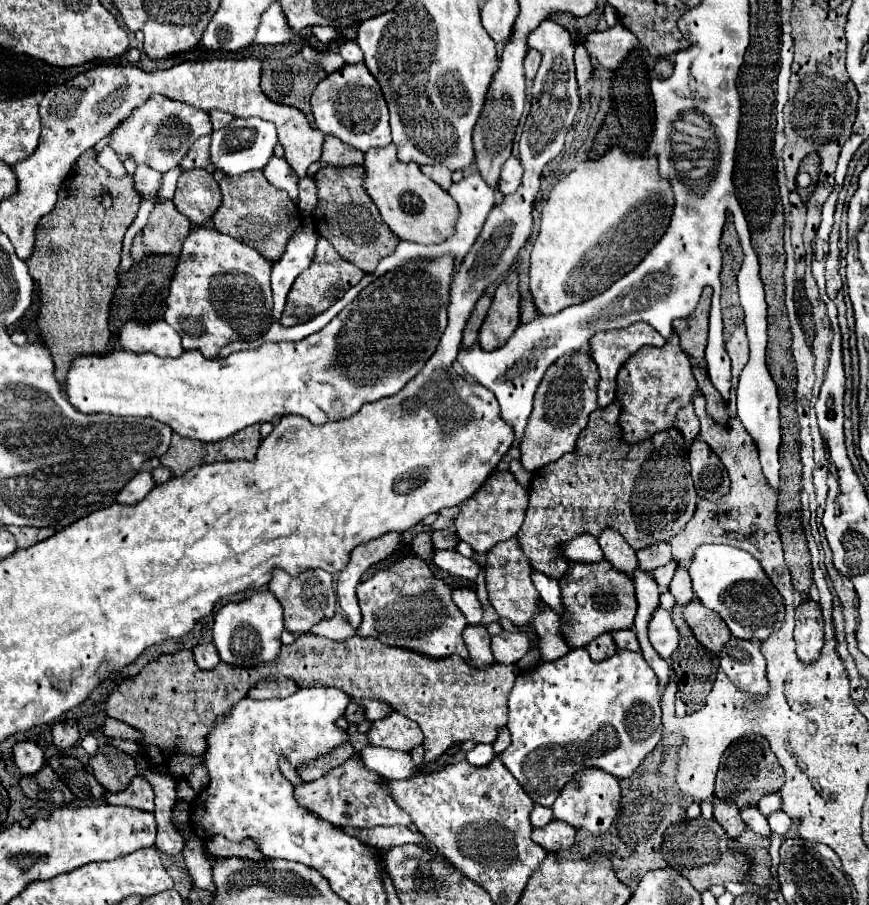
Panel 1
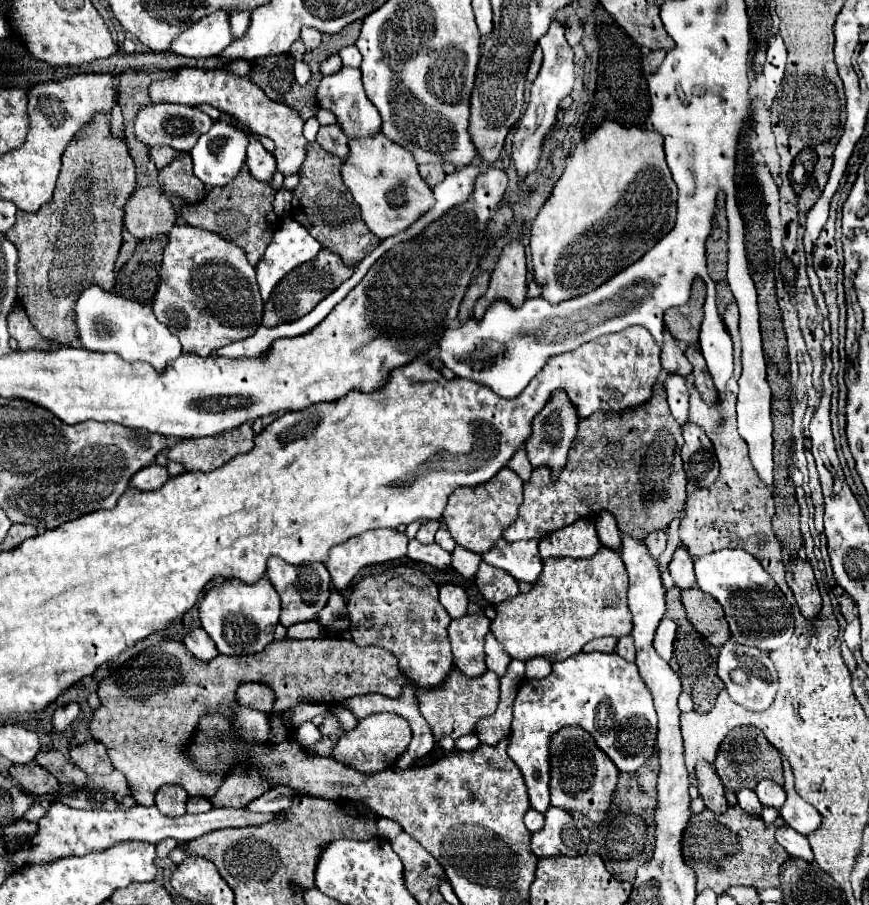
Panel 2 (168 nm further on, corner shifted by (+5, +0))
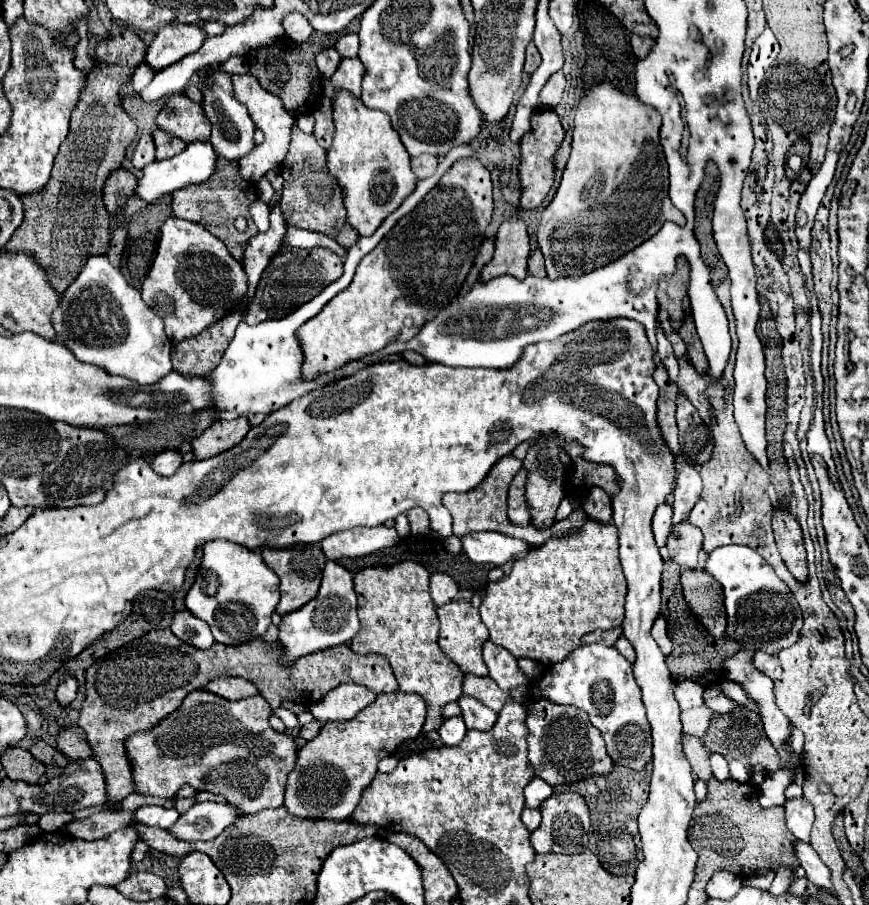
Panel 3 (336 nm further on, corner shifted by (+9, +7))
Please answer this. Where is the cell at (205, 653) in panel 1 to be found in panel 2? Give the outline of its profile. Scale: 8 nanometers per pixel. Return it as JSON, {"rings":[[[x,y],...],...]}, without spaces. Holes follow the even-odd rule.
{"rings":[[[195,629],[193,633],[189,633],[183,639],[183,645],[187,647],[189,653],[193,653],[201,661],[211,661],[211,659],[215,659],[219,655],[215,643],[211,641],[211,637],[203,629]]]}

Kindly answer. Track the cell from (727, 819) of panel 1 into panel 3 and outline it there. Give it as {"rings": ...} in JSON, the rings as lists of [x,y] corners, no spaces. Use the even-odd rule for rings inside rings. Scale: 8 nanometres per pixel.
{"rings":[[[683,734],[683,752],[695,772],[697,778],[709,780],[711,778],[711,766],[709,766],[709,752],[703,746],[701,738]]]}

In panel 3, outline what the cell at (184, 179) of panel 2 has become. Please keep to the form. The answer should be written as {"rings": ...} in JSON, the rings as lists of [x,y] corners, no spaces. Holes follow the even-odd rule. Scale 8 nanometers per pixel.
{"rings":[[[161,128],[153,130],[153,142],[155,142],[155,148],[157,148],[157,158],[159,160],[175,156],[175,154],[183,152],[183,148],[187,146],[183,140],[179,140],[177,136],[171,136],[169,132],[163,132]]]}

